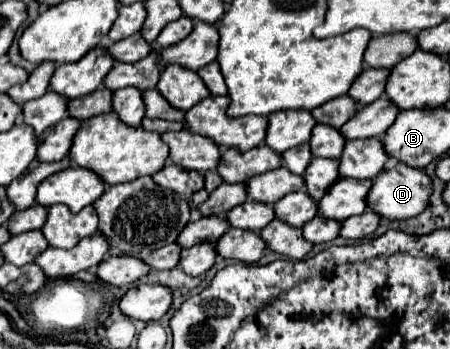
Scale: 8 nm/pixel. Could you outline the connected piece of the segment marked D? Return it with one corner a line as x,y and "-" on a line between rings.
397,164
397,168
379,174
373,182
373,188
367,196
367,206
369,210
375,210
377,214
389,218
389,220
407,220
411,216
419,216
419,212
423,212
423,208
427,208
429,198
431,198
433,186
431,186
431,178
417,168
411,168
407,164

